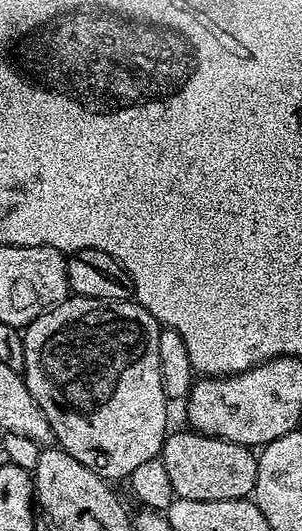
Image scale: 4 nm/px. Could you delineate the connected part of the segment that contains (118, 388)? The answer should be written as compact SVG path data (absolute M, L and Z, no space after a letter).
M75 295L65 297L54 308L47 309L42 315L35 317L23 330L24 367L22 376L34 403L38 405L42 415L46 415L46 419L50 423L55 444L74 459L78 459L78 463L82 463L109 483L117 483L116 481L120 480L123 482L142 463L159 458L160 451L164 448L164 439L170 432L170 426L168 426L170 400L163 391L159 367L158 343L161 330L162 327L153 319L150 311L136 304L135 300L96 301L93 297L77 297Z

